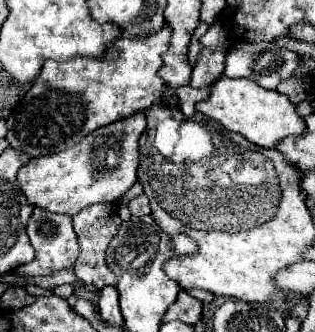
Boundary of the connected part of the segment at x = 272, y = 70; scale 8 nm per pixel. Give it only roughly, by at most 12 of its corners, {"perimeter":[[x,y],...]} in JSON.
{"perimeter":[[236,43],[226,77],[264,89],[292,77],[298,55],[276,43]]}

